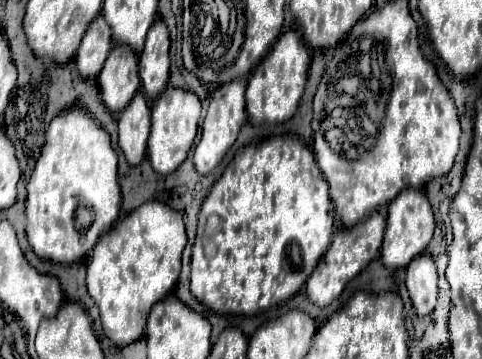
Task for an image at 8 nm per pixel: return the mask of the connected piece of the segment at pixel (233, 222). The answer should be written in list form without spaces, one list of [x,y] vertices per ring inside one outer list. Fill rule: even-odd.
[[[279,135],[279,137],[269,137],[263,139],[259,143],[253,143],[249,147],[243,149],[241,155],[237,155],[233,159],[233,163],[225,169],[223,177],[213,185],[213,189],[209,191],[209,195],[205,197],[201,211],[199,211],[199,225],[197,225],[197,237],[195,237],[195,245],[193,245],[193,255],[191,255],[191,293],[205,303],[211,311],[215,313],[237,313],[237,315],[255,315],[263,309],[269,309],[273,305],[279,305],[283,301],[287,301],[289,297],[293,297],[305,283],[305,279],[309,277],[309,271],[313,271],[313,267],[317,267],[319,259],[323,257],[323,253],[327,251],[331,237],[333,237],[333,229],[335,229],[335,207],[333,201],[329,199],[329,187],[327,181],[323,179],[321,171],[317,169],[313,151],[309,145],[305,145],[301,139],[291,137],[291,135]],[[217,217],[219,225],[215,229],[209,229],[209,219]]]

